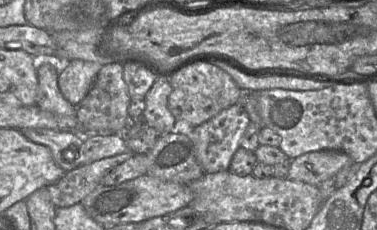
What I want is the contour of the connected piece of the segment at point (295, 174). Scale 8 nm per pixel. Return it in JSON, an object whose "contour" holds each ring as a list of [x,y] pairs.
{"contour":[[[341,151],[308,152],[290,160],[287,179],[318,187],[351,163],[353,163],[352,159]]]}

